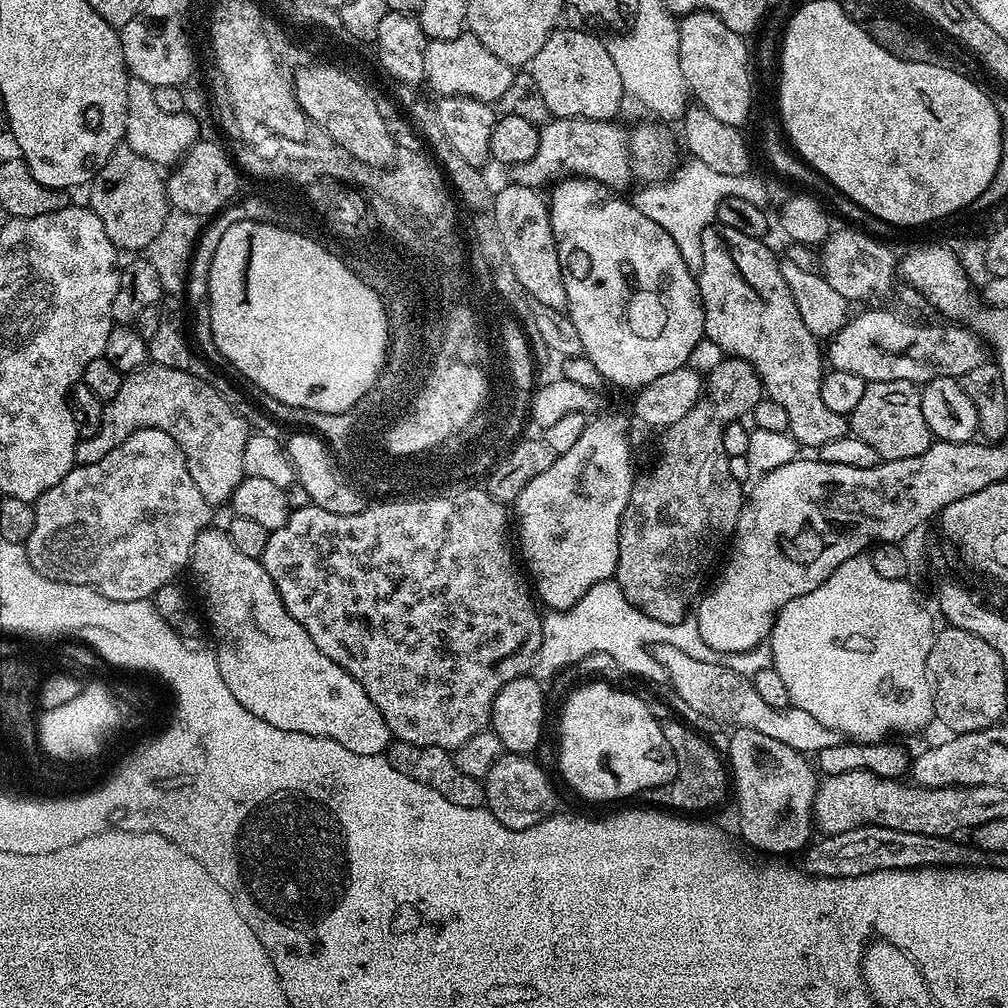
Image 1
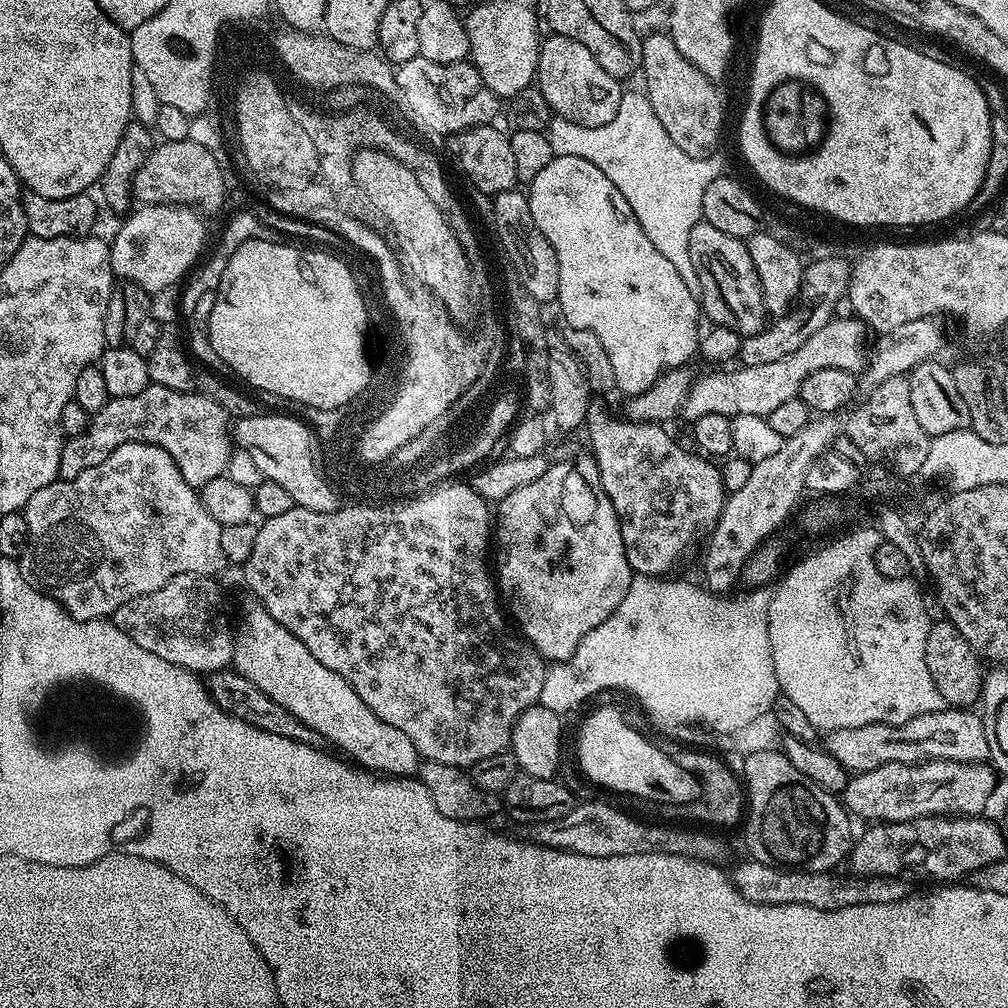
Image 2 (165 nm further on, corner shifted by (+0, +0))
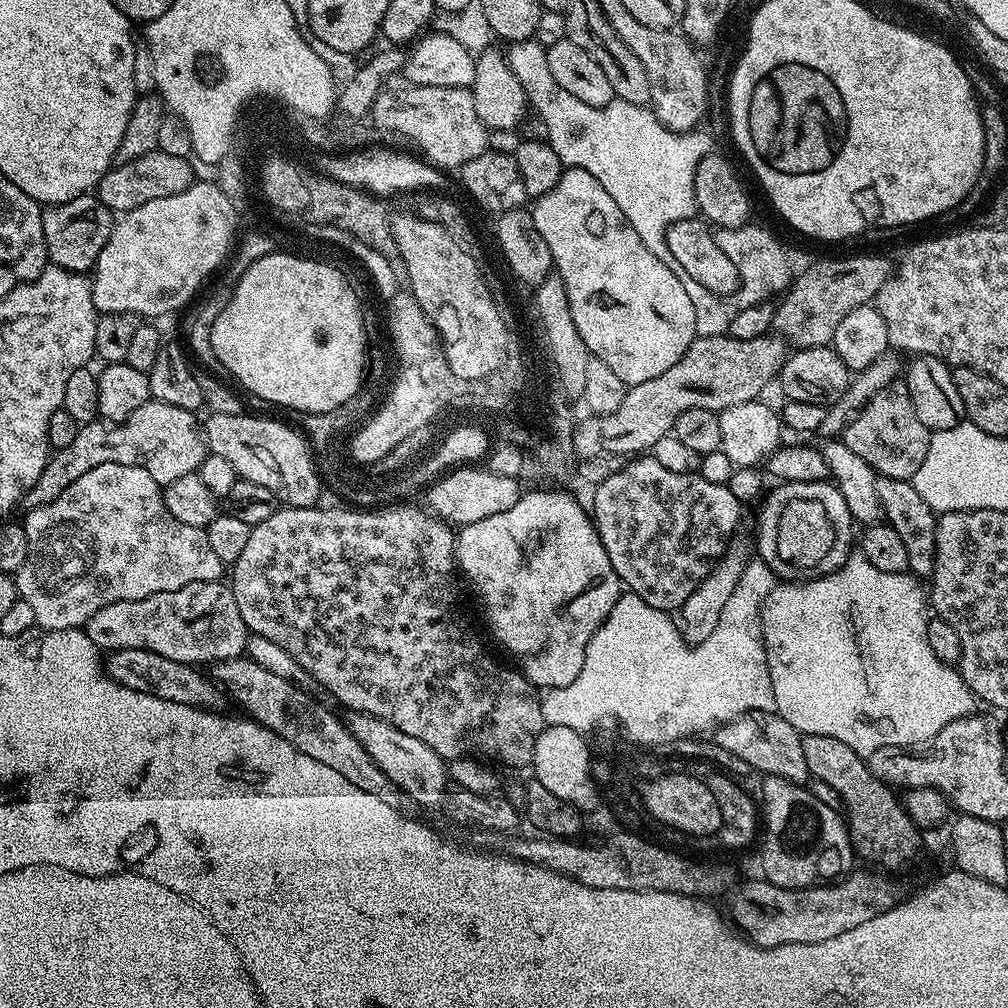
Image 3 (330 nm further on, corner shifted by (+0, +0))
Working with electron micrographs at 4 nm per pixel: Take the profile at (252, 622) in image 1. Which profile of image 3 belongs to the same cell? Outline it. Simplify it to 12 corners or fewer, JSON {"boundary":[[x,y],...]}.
{"boundary":[[393,724],[346,725],[382,773],[417,805],[450,787],[445,760]]}

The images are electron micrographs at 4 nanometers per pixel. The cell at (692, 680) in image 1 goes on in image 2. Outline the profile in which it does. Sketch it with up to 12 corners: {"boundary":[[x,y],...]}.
{"boundary":[[945,707],[905,724],[836,728],[849,773],[989,759],[983,719]]}

